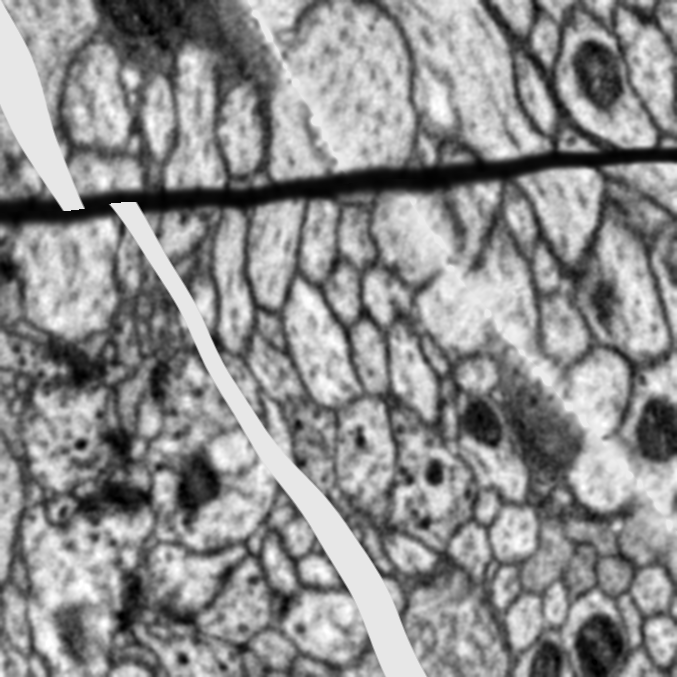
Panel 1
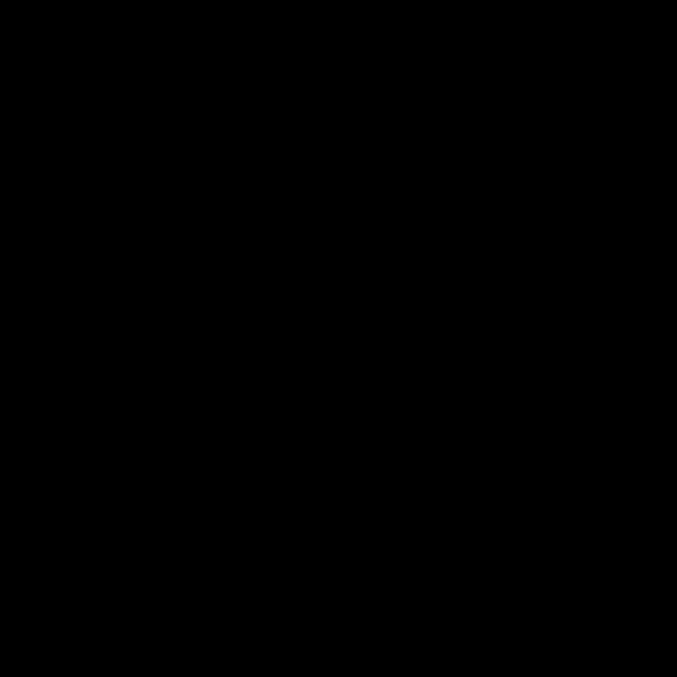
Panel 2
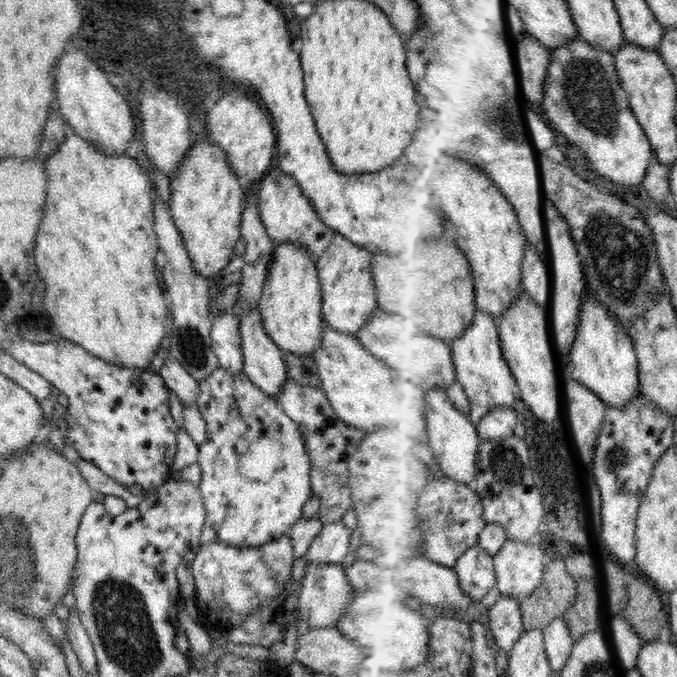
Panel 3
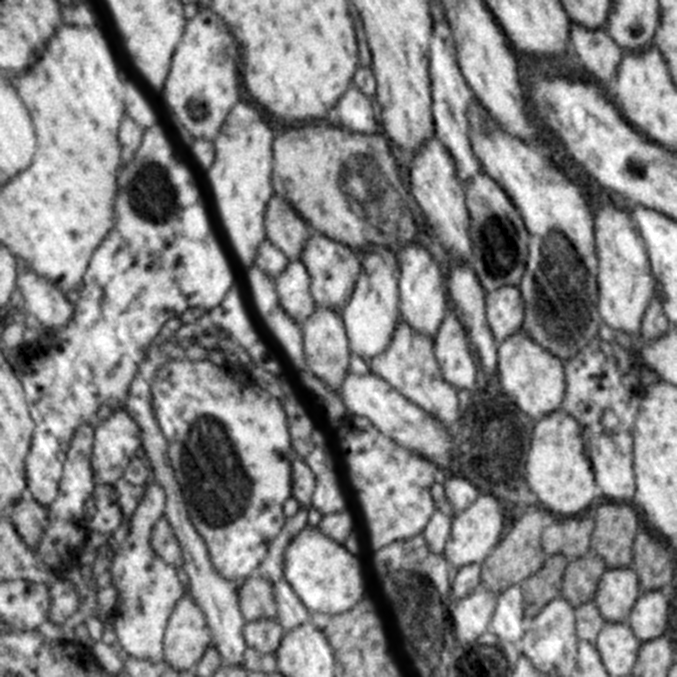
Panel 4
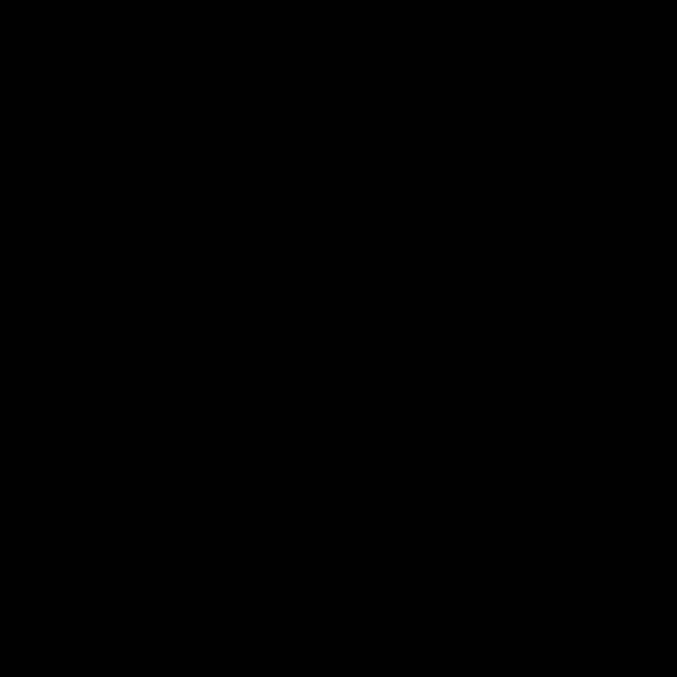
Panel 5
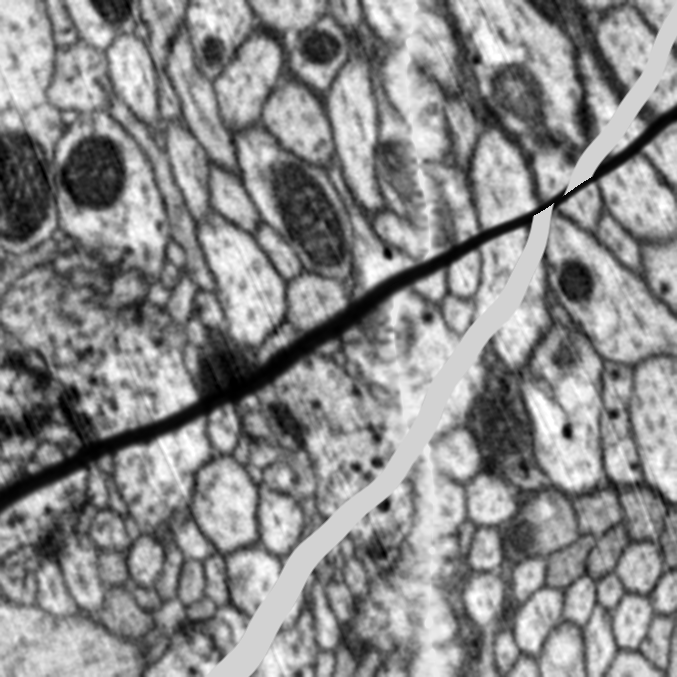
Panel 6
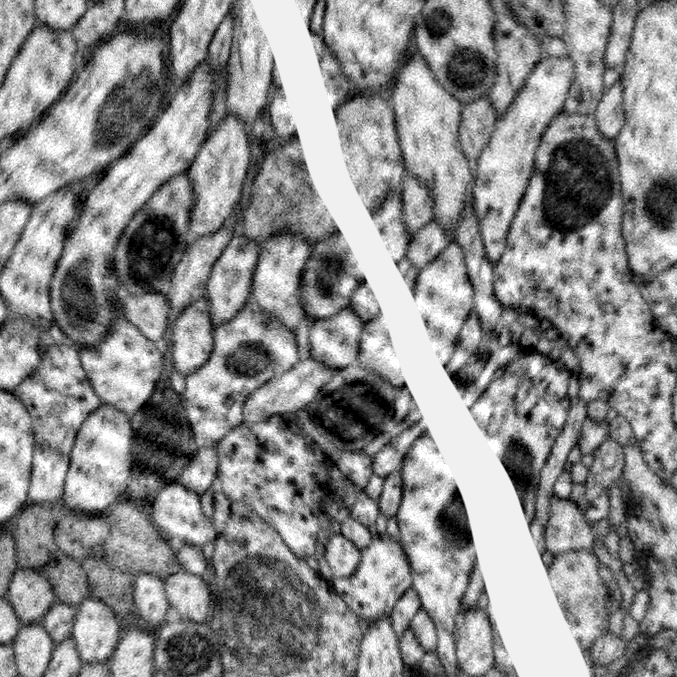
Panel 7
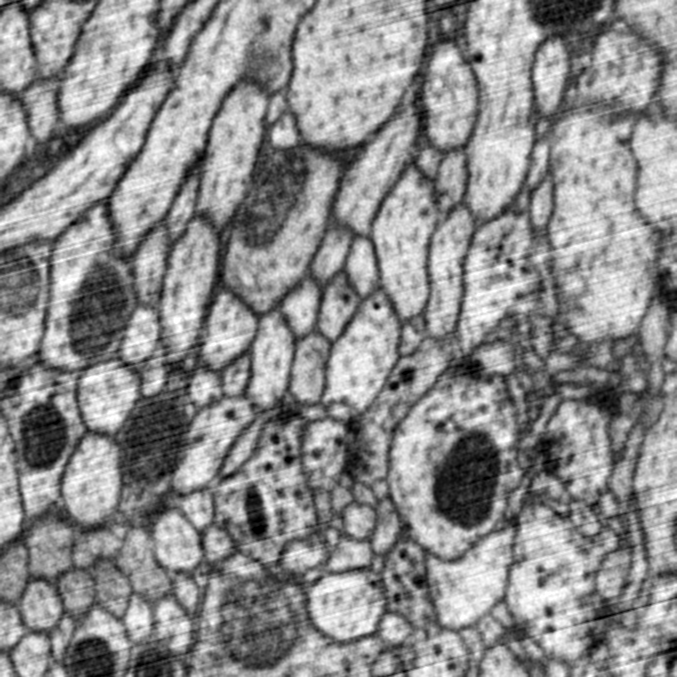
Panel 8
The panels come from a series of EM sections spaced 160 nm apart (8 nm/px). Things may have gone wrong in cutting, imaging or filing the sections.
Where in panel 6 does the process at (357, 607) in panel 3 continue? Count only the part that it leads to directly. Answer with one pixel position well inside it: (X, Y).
(224, 499)

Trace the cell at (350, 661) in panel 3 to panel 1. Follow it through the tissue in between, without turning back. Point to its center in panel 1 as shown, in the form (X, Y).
(274, 651)

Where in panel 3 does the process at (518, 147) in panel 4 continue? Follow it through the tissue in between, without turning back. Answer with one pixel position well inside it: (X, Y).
(600, 355)

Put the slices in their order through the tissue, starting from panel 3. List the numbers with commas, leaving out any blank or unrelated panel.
3, 1, 8, 4, 7, 6

